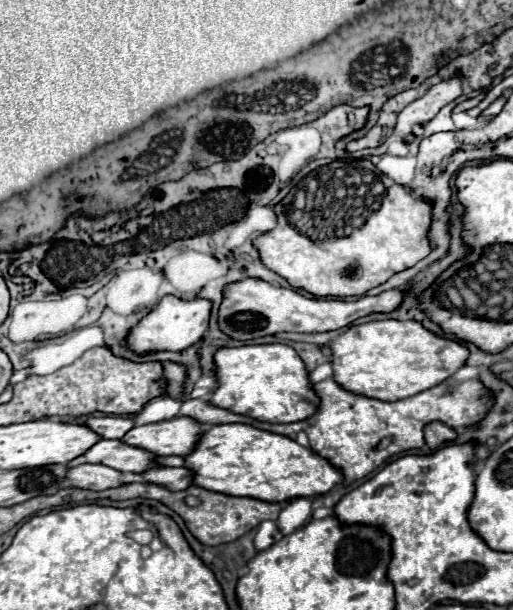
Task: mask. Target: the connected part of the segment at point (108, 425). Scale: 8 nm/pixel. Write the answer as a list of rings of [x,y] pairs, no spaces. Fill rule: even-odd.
[[[88,416],[82,424],[88,426],[90,430],[94,430],[100,438],[120,440],[134,426],[134,420],[132,418],[122,418],[122,416],[100,416],[100,418]]]

